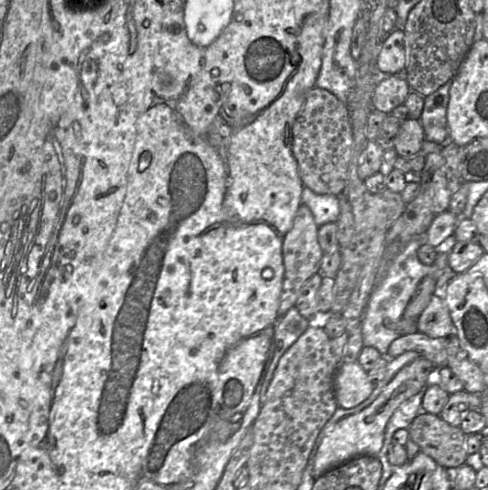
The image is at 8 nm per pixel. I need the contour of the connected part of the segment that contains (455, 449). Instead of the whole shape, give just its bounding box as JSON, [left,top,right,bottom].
[408,410,468,469]

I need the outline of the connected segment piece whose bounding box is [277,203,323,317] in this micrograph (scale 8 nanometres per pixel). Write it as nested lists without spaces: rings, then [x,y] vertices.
[[[300,204],[290,230],[286,233],[282,243],[284,278],[277,316],[282,317],[296,303],[304,283],[320,271],[323,251],[318,242],[318,226],[315,224],[312,212],[305,204]]]

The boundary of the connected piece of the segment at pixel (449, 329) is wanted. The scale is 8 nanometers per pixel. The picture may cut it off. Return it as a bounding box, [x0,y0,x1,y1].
[417,292,455,338]

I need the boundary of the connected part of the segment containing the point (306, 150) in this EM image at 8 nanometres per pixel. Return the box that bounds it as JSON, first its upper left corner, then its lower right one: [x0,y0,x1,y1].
[292,86,353,196]

